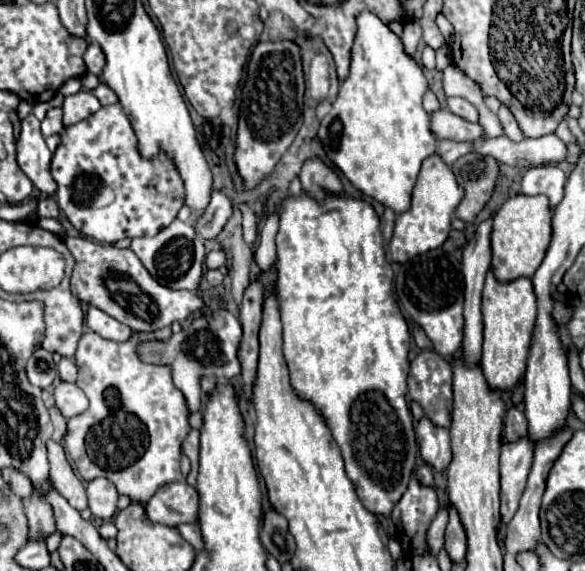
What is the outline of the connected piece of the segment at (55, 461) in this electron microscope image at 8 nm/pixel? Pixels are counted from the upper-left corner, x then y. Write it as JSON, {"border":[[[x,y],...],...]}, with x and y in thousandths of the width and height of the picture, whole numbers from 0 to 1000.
{"border":[[[80,772],[80,786],[84,786],[84,814],[87,814],[84,835],[87,835],[91,853],[118,877],[121,888],[128,888],[132,895],[142,895],[149,888],[145,846],[121,821],[104,776]]]}

